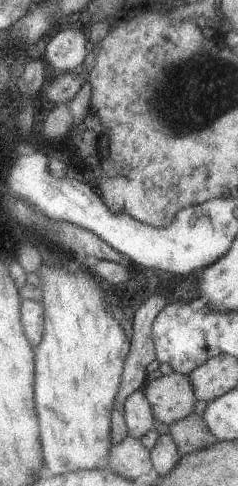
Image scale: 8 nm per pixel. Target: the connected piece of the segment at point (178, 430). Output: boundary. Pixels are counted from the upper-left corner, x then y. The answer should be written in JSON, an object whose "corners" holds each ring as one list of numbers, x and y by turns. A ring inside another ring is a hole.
{"corners":[[191,413,189,416,168,424,169,435,180,455,189,454,217,442,209,432,202,416]]}

